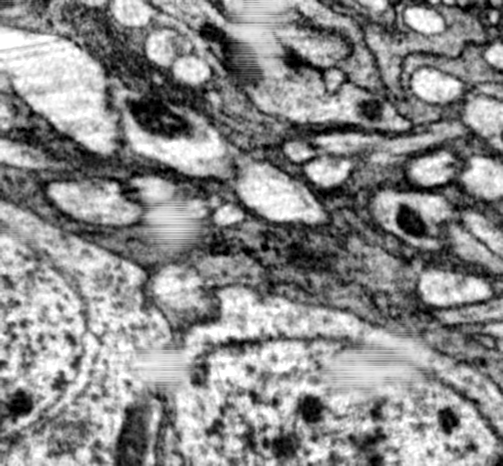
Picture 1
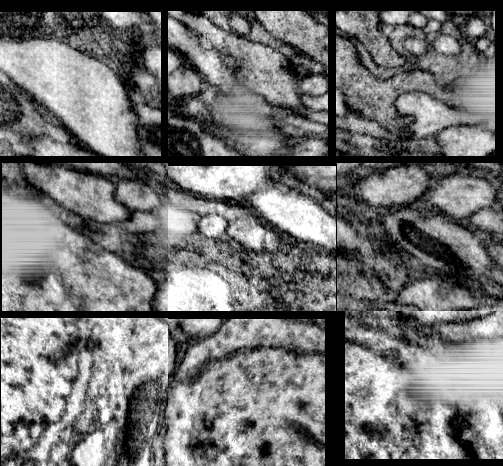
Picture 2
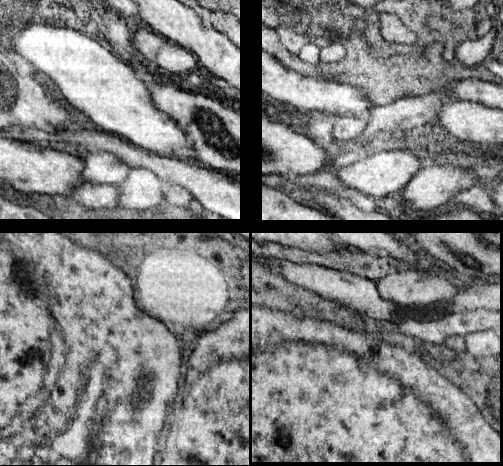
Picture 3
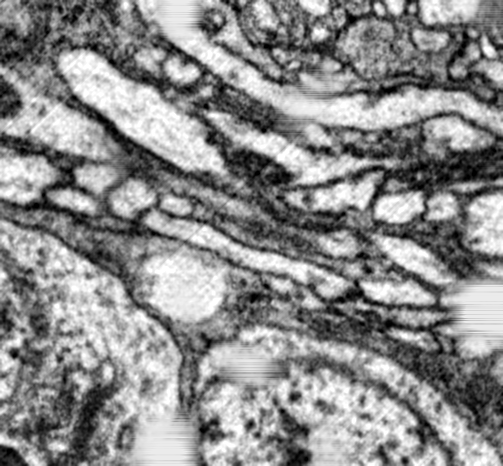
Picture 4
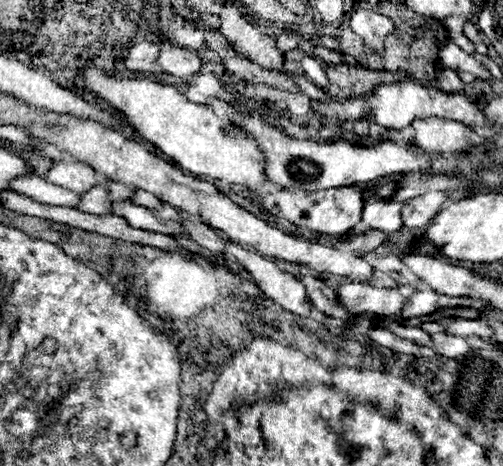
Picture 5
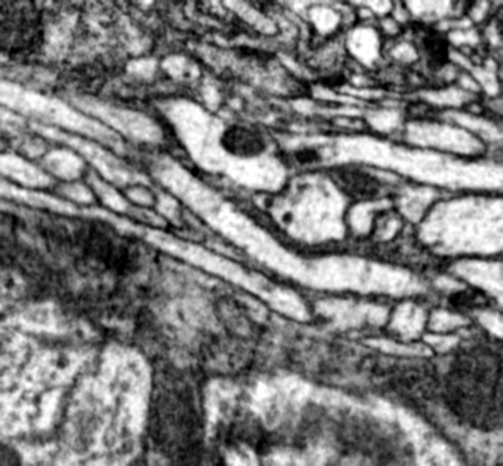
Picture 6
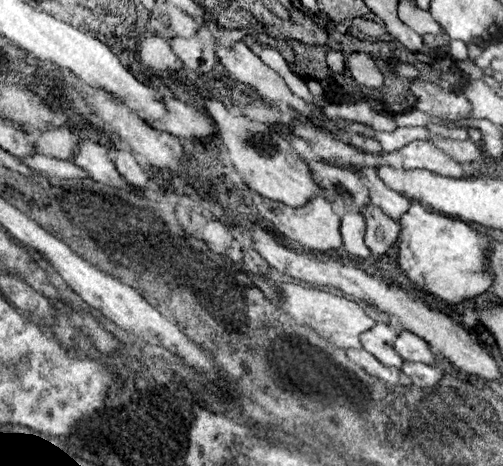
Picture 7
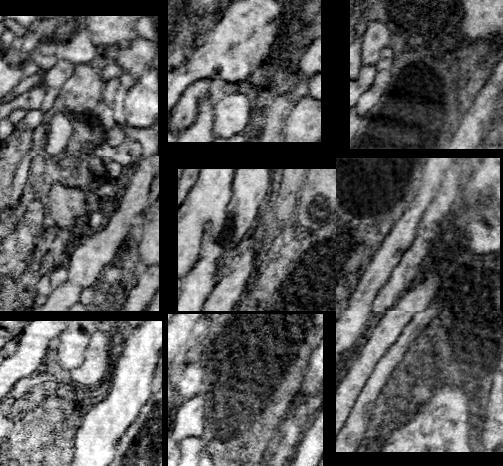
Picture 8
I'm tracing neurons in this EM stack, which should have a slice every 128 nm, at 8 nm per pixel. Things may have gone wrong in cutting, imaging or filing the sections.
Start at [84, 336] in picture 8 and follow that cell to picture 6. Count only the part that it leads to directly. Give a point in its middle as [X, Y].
[180, 67]

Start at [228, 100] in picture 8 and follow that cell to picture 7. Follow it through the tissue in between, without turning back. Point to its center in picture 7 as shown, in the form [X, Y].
[352, 225]

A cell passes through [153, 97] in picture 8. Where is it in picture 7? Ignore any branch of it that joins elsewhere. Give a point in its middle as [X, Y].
[419, 155]

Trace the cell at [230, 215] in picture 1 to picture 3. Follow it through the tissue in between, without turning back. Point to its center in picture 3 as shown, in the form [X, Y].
[178, 196]

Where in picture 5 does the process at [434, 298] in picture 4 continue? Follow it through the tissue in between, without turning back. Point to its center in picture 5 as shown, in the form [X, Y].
[361, 297]

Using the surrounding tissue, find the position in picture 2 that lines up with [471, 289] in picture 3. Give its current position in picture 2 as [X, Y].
[477, 302]

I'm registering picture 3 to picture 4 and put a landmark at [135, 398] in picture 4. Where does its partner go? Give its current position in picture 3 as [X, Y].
[132, 397]

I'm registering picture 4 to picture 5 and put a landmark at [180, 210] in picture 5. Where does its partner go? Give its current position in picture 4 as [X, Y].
[185, 210]

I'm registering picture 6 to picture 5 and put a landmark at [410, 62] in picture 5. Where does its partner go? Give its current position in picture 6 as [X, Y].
[413, 74]

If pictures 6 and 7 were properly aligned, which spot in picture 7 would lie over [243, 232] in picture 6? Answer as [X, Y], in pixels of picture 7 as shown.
[247, 228]

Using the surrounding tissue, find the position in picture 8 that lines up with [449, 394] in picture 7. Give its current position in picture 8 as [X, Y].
[393, 5]

